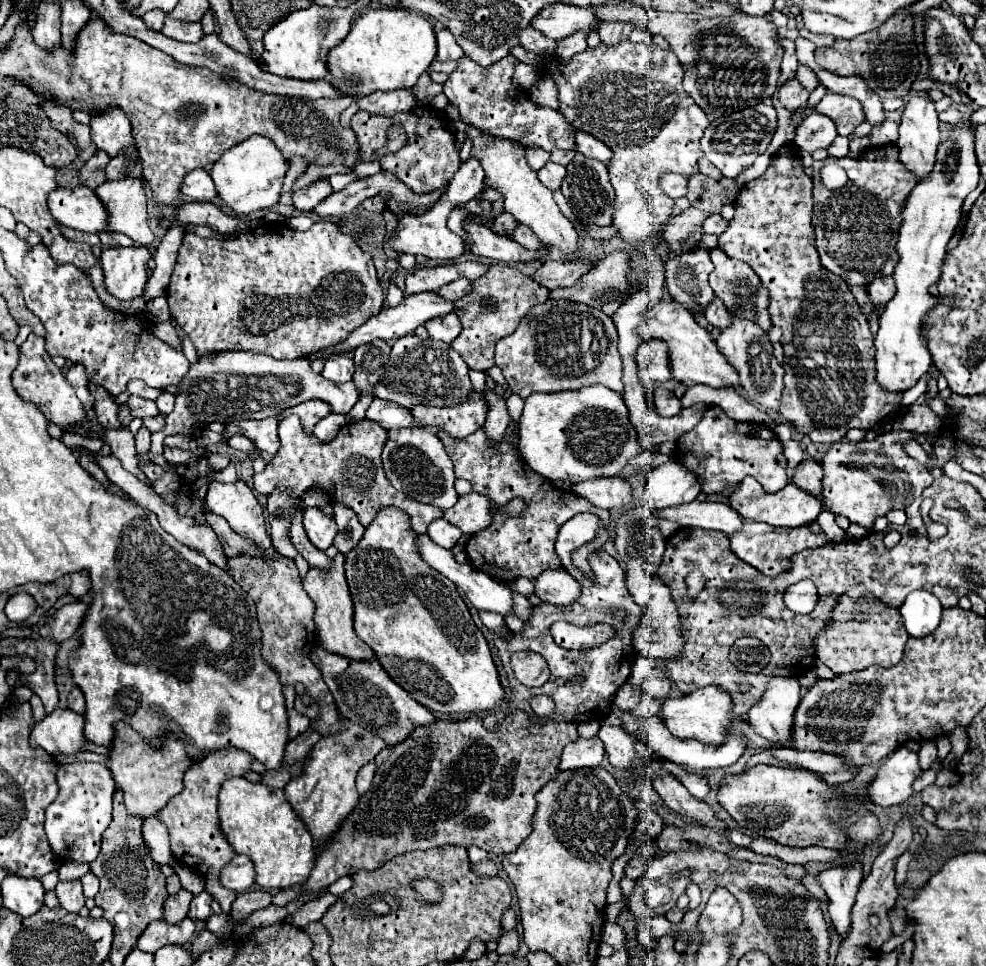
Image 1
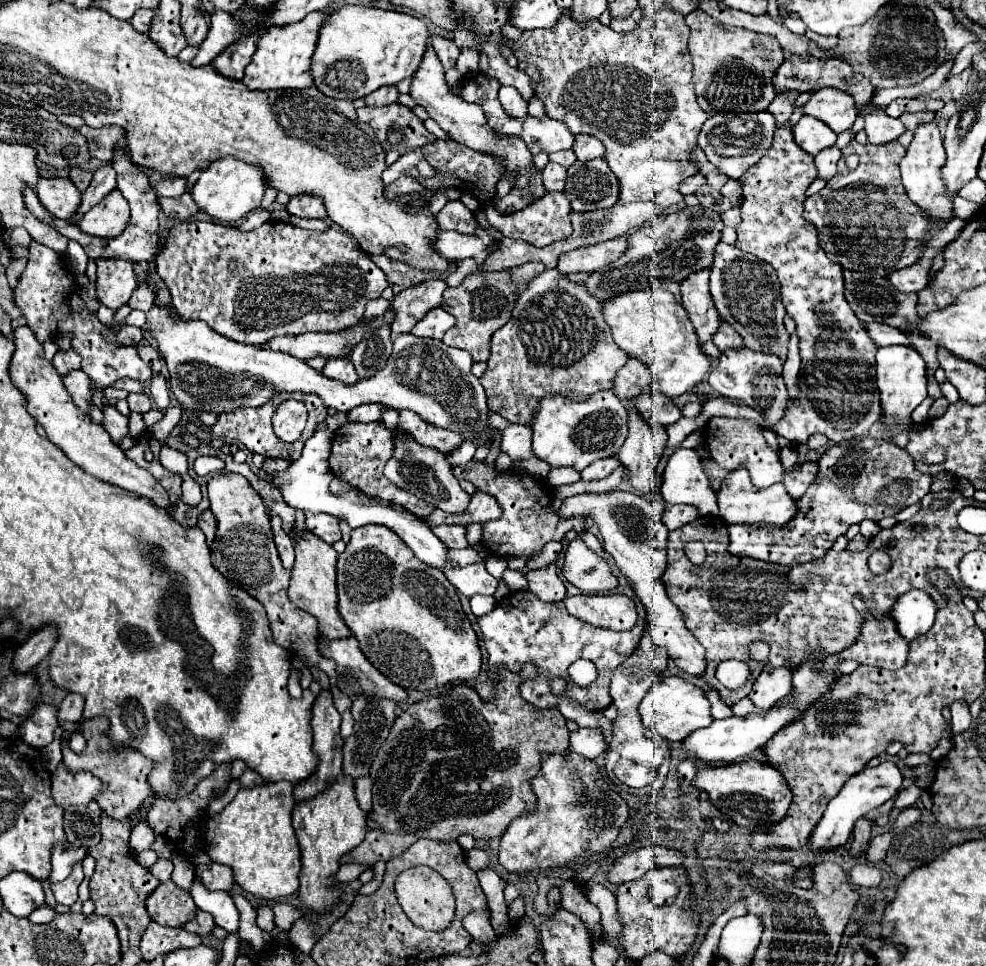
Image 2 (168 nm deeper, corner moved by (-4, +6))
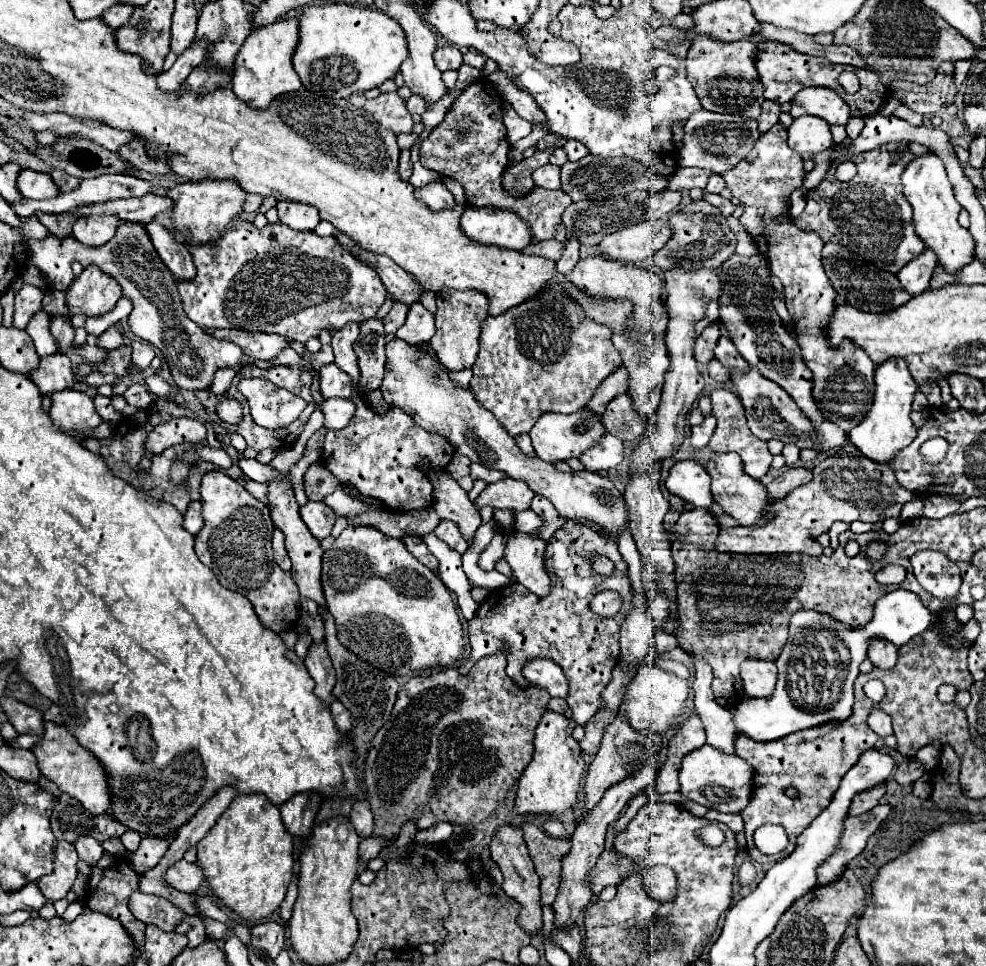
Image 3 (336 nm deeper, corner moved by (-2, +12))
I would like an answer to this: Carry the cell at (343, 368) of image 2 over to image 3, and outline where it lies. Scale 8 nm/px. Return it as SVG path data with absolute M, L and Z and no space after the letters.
M334 362L320 368L320 390L324 398L350 398L352 396L352 378L342 372Z

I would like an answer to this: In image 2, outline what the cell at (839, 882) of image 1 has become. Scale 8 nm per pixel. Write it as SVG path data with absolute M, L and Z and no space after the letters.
M860 818L854 826L854 834L852 834L852 856L858 856L866 850L868 842L870 842L870 830L872 830L872 822L868 818Z

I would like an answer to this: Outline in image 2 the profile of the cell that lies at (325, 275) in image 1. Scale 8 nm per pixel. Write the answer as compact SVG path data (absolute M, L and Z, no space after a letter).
M178 222L170 230L162 252L156 258L156 270L158 270L158 276L168 286L170 296L172 296L172 304L174 304L176 312L180 314L180 318L184 318L184 320L204 320L214 332L218 332L218 334L222 334L230 340L236 340L236 342L242 342L242 344L254 344L254 346L260 346L260 344L264 344L264 342L268 342L276 336L296 336L296 334L304 334L304 332L342 332L342 330L348 330L362 320L366 302L372 300L372 298L380 298L384 288L388 286L386 274L338 226L330 226L328 232L320 234L320 232L314 232L314 230L304 230L304 228L292 226L290 222L268 222L262 228L250 230L250 232L242 232L236 226L220 226L220 224L212 224L212 222L182 222L182 224Z

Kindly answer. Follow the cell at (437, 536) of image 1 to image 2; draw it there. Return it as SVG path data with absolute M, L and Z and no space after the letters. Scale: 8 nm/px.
M436 526L434 534L444 542L446 548L468 548L466 528L464 526Z

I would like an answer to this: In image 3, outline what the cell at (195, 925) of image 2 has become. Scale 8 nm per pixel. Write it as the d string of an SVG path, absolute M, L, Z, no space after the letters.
M188 916L188 918L184 918L182 920L182 924L176 928L176 932L180 932L180 934L184 934L184 936L188 936L188 946L190 948L194 948L194 946L198 946L200 942L204 942L206 940L206 932L204 932L204 922L202 922L202 918L200 916Z

